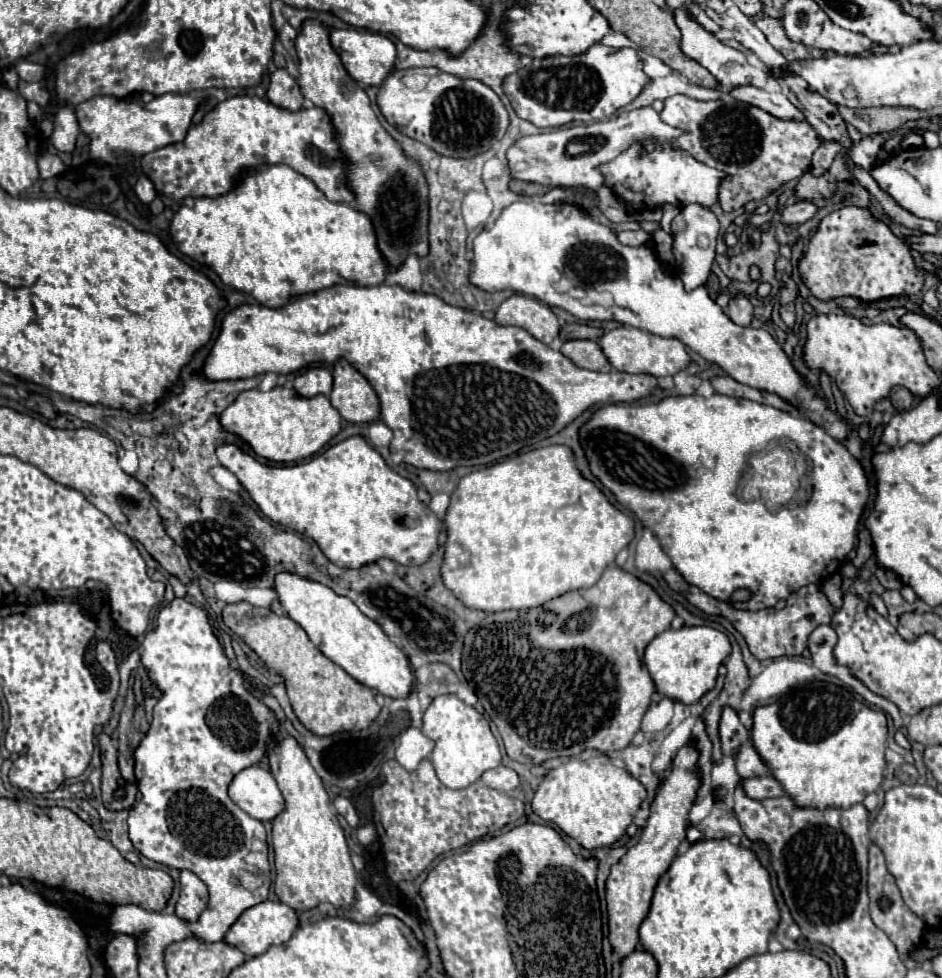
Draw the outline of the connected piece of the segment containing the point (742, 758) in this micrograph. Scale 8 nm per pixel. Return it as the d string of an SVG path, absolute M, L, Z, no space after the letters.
M744 744L738 754L736 754L736 772L742 780L746 778L758 778L758 776L770 776L770 768L768 764L760 758L760 754L756 752L754 746Z

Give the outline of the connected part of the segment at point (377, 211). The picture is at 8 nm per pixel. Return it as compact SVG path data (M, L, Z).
M304 20L296 38L300 60L302 96L332 116L338 144L346 154L350 188L356 194L356 208L366 212L376 228L378 248L386 256L390 270L398 268L408 254L428 254L428 206L426 180L416 162L410 162L394 138L382 128L372 110L368 94L346 72L338 52L330 44L330 30L320 20Z

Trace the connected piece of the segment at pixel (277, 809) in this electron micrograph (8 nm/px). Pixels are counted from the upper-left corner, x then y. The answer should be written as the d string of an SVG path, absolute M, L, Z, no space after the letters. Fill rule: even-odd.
M248 766L234 776L228 786L230 798L252 818L264 822L276 818L284 810L284 798L270 770Z

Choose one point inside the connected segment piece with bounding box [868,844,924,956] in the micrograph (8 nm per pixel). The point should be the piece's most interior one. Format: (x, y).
(888, 911)

